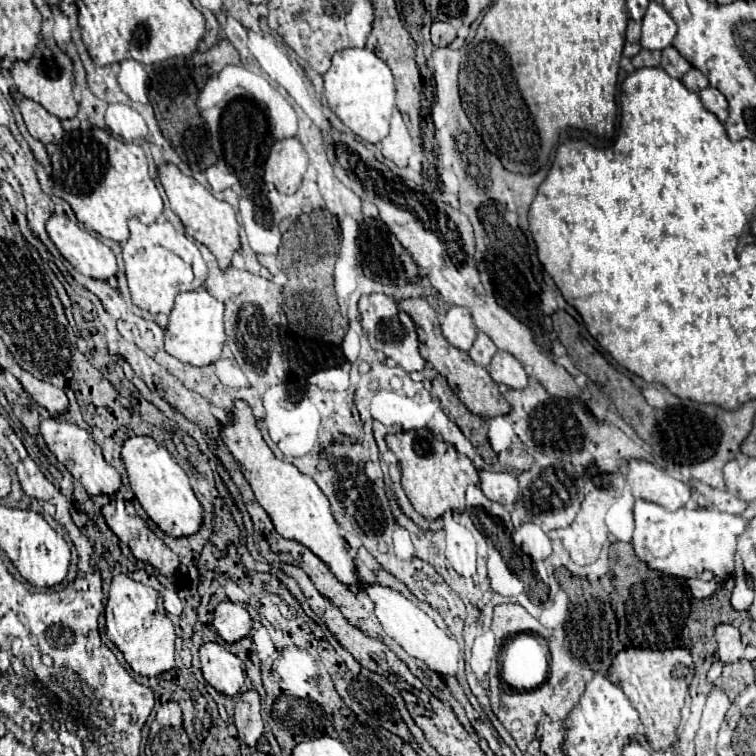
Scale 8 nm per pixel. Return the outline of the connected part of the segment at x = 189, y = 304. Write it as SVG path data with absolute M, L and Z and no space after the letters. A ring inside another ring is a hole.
M207 290L177 294L175 306L169 316L169 324L165 328L165 350L171 356L179 358L181 362L187 362L193 366L207 366L219 360L223 344L225 344L223 302L213 298Z

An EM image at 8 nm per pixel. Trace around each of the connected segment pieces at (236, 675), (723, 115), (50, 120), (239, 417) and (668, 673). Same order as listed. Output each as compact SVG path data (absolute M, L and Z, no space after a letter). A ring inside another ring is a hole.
M217 642L203 644L199 650L205 680L225 696L237 696L245 684L245 664Z
M709 86L709 88L705 88L705 90L699 92L699 98L701 98L701 102L705 104L705 108L707 108L709 112L713 112L713 114L725 124L725 120L727 120L727 116L729 116L725 96L723 96L717 88L711 88L711 86Z
M23 98L19 104L19 110L21 110L25 126L33 138L41 140L43 144L57 144L63 138L61 120L57 116L49 114L39 102Z
M235 400L233 410L231 410L231 424L221 426L221 438L225 446L231 450L231 454L235 456L235 460L239 462L243 476L247 478L247 482L251 484L255 492L255 498L271 516L275 530L283 538L291 538L307 546L313 554L317 554L331 568L337 580L347 584L351 590L357 590L359 580L357 580L355 560L345 548L345 540L341 536L339 524L335 522L331 514L329 500L325 498L325 494L319 490L319 486L315 484L311 476L301 474L293 464L275 458L275 454L263 440L257 428L257 420L245 400Z
M685 648L669 650L621 650L609 670L609 680L619 680L621 690L629 698L631 706L639 712L643 732L653 750L667 750L677 740L677 728L681 722L681 708L689 694L689 682L693 680L693 660Z

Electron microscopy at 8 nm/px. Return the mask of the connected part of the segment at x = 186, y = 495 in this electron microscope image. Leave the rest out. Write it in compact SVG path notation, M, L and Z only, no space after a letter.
M133 436L125 440L121 458L127 468L135 498L139 500L147 516L165 534L173 538L183 538L183 536L193 536L199 532L203 524L203 506L193 494L185 470L175 462L175 458L167 452L163 444L157 444L149 436Z

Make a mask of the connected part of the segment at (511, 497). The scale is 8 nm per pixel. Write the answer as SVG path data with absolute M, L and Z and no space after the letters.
M481 470L481 490L489 500L499 504L515 504L519 496L519 484L509 472Z

